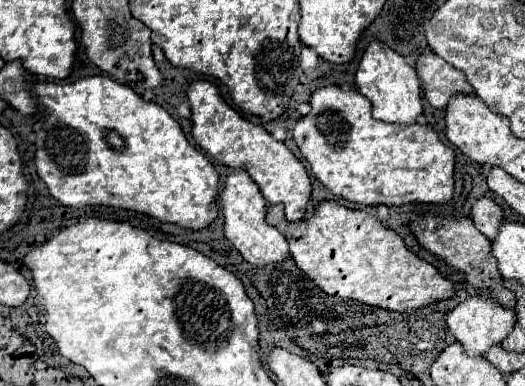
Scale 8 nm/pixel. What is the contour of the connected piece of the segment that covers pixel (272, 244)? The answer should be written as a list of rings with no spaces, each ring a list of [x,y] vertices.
[[[242,169],[234,171],[228,175],[226,179],[226,187],[220,193],[218,199],[222,213],[224,213],[224,235],[226,239],[240,251],[240,255],[256,267],[266,267],[266,265],[276,265],[282,263],[290,257],[290,249],[288,249],[288,241],[286,237],[270,227],[266,223],[266,211],[268,211],[268,203],[264,199],[264,195],[260,193],[258,185],[250,179],[250,175]]]

